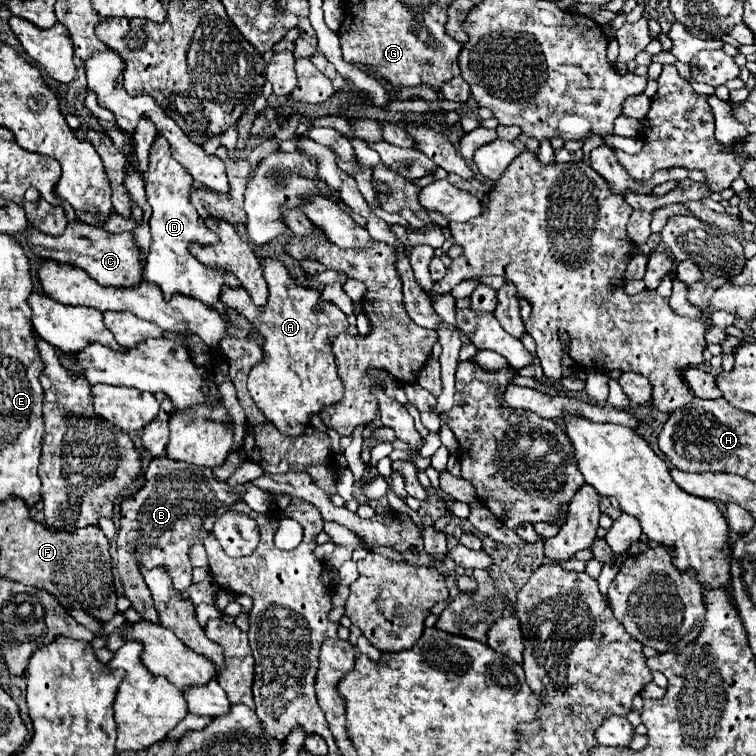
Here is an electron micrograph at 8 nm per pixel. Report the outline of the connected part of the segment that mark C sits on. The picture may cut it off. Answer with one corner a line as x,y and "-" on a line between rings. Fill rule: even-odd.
70,222
64,230
62,236
54,238
48,234
42,234
38,230
30,230
28,236
28,246
36,256
42,258
52,258
62,264
72,264
80,266
86,270
100,286
138,286
142,280
142,258
140,258
140,248
136,246
136,238
132,232
120,232
120,234
110,234
100,226
90,226
84,222

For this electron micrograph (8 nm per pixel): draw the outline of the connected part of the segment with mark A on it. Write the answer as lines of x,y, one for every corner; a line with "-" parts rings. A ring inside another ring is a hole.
264,256
260,260
262,260
262,270
264,270
264,276
268,278
268,288
270,288
270,298
268,298
266,306
256,306
252,302
250,294
242,286
240,288
224,286
220,300
226,306
240,310
240,314
244,314
256,326
256,330
260,330
260,334
264,334
264,338
266,338
266,342
262,346
264,360
260,364
256,364
248,376
248,390
252,394
252,400
262,410
262,414
282,434
298,436
304,432
304,426
310,422
312,414
320,412
320,408
324,408
324,406
336,404
342,398
344,384
338,374
336,356
332,354
332,340
336,338
336,334
342,334
348,330
348,320
346,320
346,314
336,304
320,298
320,290
300,286
296,282
296,278
292,278
292,274
288,272
284,262
268,258
268,256

